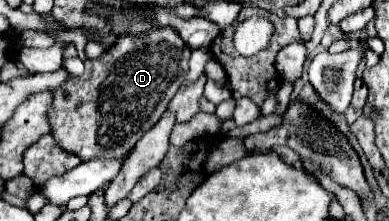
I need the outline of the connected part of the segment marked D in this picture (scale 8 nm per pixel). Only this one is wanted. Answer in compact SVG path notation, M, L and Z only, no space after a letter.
M172 28L150 30L142 36L124 34L116 40L116 44L96 60L86 60L86 72L82 76L72 76L64 86L56 88L54 104L50 108L50 124L52 136L60 148L82 156L82 160L96 156L122 156L132 150L136 140L144 136L164 114L168 102L178 92L186 72L188 72L190 50L182 42L182 38Z

